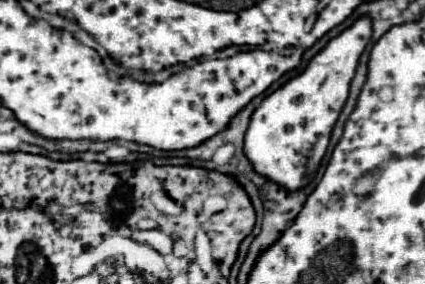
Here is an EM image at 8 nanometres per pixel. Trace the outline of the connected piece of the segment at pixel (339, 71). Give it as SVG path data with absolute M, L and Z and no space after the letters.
M360 17L352 27L342 31L320 53L316 53L300 75L270 93L252 113L244 139L244 153L260 175L284 185L288 191L304 187L316 175L332 127L346 103L348 85L354 77L360 53L368 45L370 37L372 19Z

